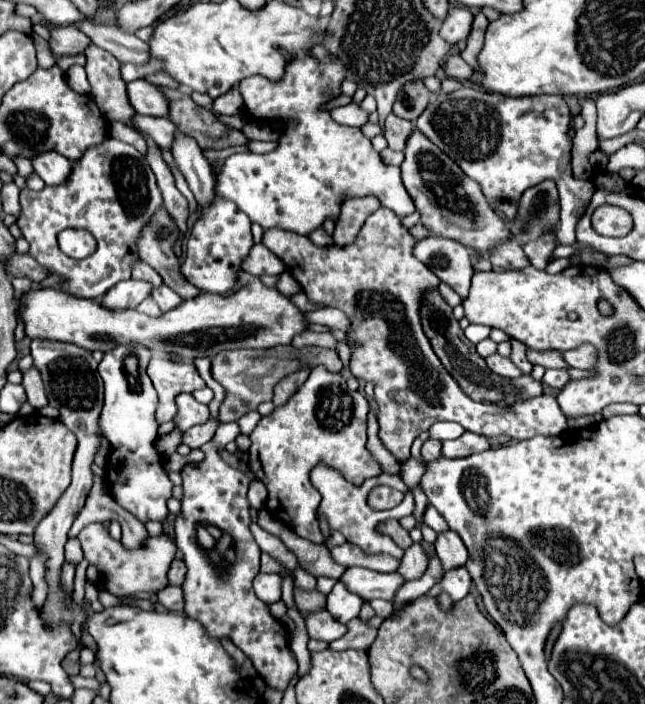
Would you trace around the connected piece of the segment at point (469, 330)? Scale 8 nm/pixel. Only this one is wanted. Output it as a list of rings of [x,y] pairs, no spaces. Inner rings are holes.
[[[468,325],[468,327],[464,329],[464,333],[466,333],[466,337],[476,345],[476,343],[480,343],[482,339],[486,339],[486,337],[490,335],[490,329],[484,327],[484,325]]]

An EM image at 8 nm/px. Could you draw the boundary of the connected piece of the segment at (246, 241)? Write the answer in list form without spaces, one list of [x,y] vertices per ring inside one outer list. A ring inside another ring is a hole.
[[[214,187],[212,205],[200,211],[188,237],[188,257],[182,263],[182,273],[202,291],[228,293],[234,289],[238,271],[242,271],[242,261],[248,257],[252,245],[254,241],[250,233],[250,219],[236,207],[234,201],[222,199]]]

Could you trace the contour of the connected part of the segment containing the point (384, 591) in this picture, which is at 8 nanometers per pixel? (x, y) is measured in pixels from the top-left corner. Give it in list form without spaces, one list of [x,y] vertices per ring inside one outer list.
[[[350,567],[342,575],[342,581],[352,593],[360,595],[366,601],[372,599],[392,601],[394,593],[398,591],[398,587],[404,585],[406,579],[400,573],[378,573],[364,567]]]

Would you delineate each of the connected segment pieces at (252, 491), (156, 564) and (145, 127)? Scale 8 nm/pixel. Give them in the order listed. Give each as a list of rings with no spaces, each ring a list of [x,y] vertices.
[[[260,480],[251,482],[247,492],[247,498],[250,506],[256,510],[261,509],[267,497],[266,486]]]
[[[90,523],[78,533],[78,541],[82,545],[84,559],[98,569],[102,583],[116,597],[124,597],[124,595],[140,593],[140,591],[158,593],[160,589],[168,585],[166,573],[176,555],[176,543],[166,533],[160,533],[156,537],[148,535],[148,539],[138,549],[126,549],[122,541],[114,541],[110,537],[108,529],[102,523]]]
[[[136,113],[132,117],[132,125],[138,131],[150,135],[160,147],[166,147],[166,149],[170,147],[172,139],[174,139],[174,133],[176,133],[176,127],[172,125],[172,121],[168,121],[164,117],[146,117],[146,115]]]

